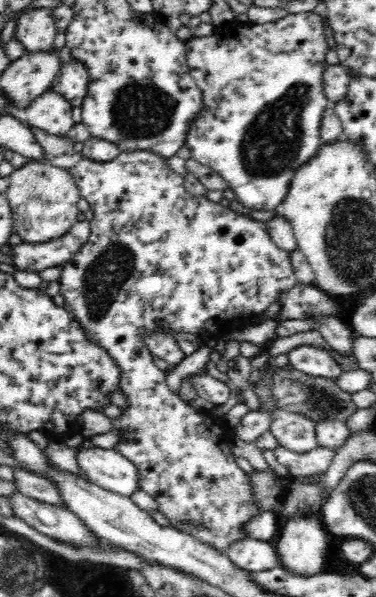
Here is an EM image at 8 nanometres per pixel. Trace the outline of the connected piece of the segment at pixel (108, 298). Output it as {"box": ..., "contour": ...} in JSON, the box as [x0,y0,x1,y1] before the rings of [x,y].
{"box":[29,126,299,553],"contour":[[[29,126],[29,128],[33,130],[35,139],[39,142],[39,145],[41,145],[44,151],[45,158],[41,158],[40,161],[61,169],[66,169],[73,176],[77,184],[80,197],[89,203],[91,211],[94,213],[94,218],[90,221],[91,231],[89,239],[85,242],[85,245],[81,246],[79,253],[75,254],[69,263],[65,263],[59,267],[61,270],[61,278],[58,280],[58,285],[61,289],[59,294],[65,298],[64,308],[79,322],[79,326],[83,328],[86,338],[105,349],[106,353],[115,360],[115,363],[121,370],[119,392],[127,398],[129,407],[122,409],[121,415],[112,419],[112,429],[120,431],[122,437],[124,437],[114,447],[114,450],[123,454],[123,457],[126,457],[136,465],[139,472],[138,489],[145,491],[145,493],[148,493],[157,501],[157,509],[169,520],[171,528],[196,537],[201,543],[213,549],[227,553],[227,549],[231,547],[231,543],[246,538],[246,531],[244,531],[245,523],[249,523],[253,517],[261,515],[262,512],[259,510],[259,506],[257,506],[257,502],[255,502],[255,496],[253,496],[253,490],[251,490],[251,478],[249,478],[247,472],[239,468],[239,465],[235,462],[235,456],[229,449],[223,449],[223,451],[221,451],[221,447],[227,447],[227,445],[225,445],[225,443],[223,443],[223,445],[219,443],[221,431],[219,431],[218,421],[216,419],[209,419],[207,415],[201,415],[201,413],[197,411],[197,408],[193,408],[193,406],[189,406],[189,404],[183,402],[178,395],[175,395],[175,393],[169,389],[169,385],[167,385],[167,381],[165,380],[165,372],[156,368],[153,362],[154,355],[151,353],[151,350],[149,350],[149,346],[143,342],[141,335],[161,333],[162,327],[160,327],[160,323],[163,322],[168,332],[191,333],[196,336],[199,336],[199,334],[207,334],[213,337],[215,341],[221,340],[223,335],[235,332],[240,328],[240,323],[243,323],[243,319],[261,314],[284,292],[290,291],[293,287],[298,285],[299,282],[291,264],[290,253],[280,249],[279,246],[275,244],[267,231],[267,224],[265,224],[264,221],[258,221],[251,218],[249,215],[237,213],[231,210],[229,206],[223,206],[217,201],[208,200],[200,193],[193,195],[187,192],[185,190],[183,176],[169,168],[169,164],[165,162],[166,157],[157,155],[151,150],[132,150],[121,151],[120,154],[111,161],[93,161],[85,157],[82,152],[75,151],[73,148],[74,142],[67,136],[51,135],[36,127]]]}

